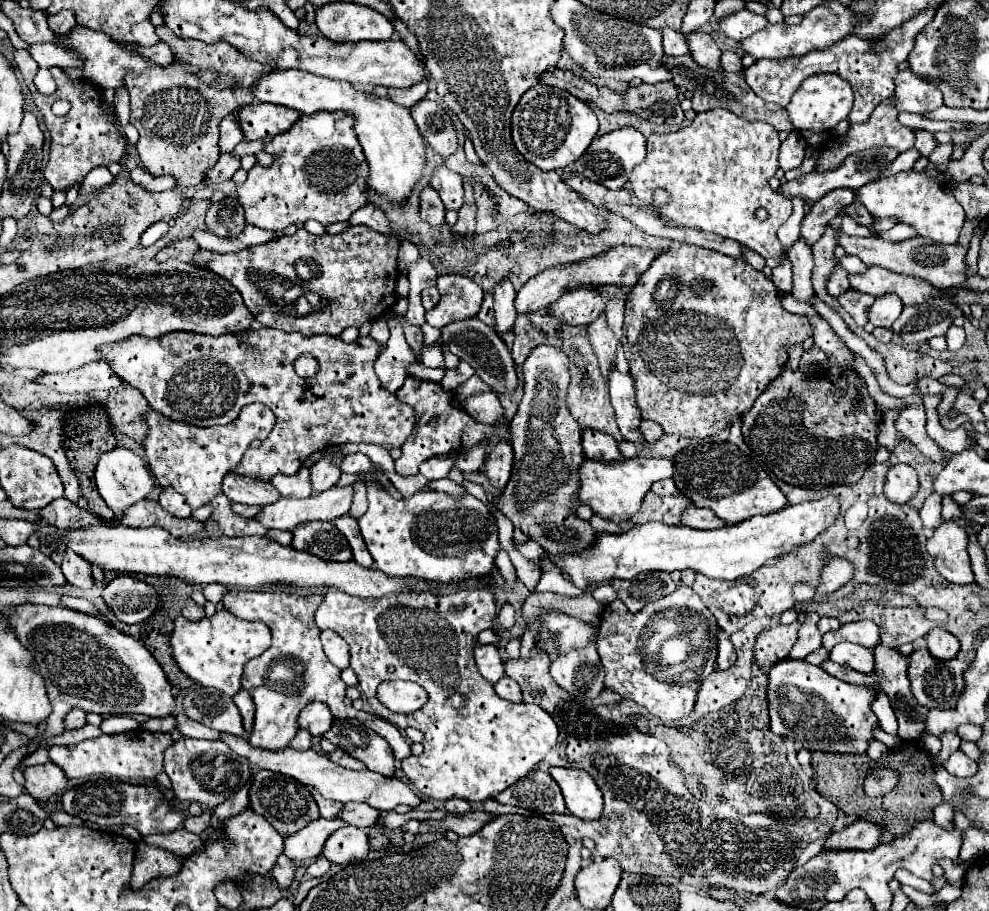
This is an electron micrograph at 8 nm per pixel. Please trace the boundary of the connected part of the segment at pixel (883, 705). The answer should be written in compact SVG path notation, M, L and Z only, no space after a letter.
M884 691L878 693L878 707L874 707L874 713L878 715L880 725L882 725L882 729L884 729L886 733L898 735L896 715L894 715L894 711L892 711L892 707L890 707L890 699L888 699L888 695L886 695Z

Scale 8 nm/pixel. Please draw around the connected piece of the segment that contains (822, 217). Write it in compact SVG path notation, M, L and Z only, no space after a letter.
M838 189L826 193L818 203L814 203L812 211L802 221L802 231L800 237L806 241L808 247L812 247L824 233L826 225L840 213L842 207L850 205L854 201L854 191L852 189Z

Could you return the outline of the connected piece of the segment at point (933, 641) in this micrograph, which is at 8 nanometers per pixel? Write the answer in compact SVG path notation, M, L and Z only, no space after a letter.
M932 629L926 635L926 643L928 643L928 651L940 661L954 659L960 651L960 641L946 629Z

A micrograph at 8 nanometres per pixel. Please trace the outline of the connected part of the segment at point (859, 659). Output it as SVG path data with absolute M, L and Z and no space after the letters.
M840 643L830 651L830 659L840 665L848 665L860 673L874 675L874 655L872 649L866 649L856 643Z

